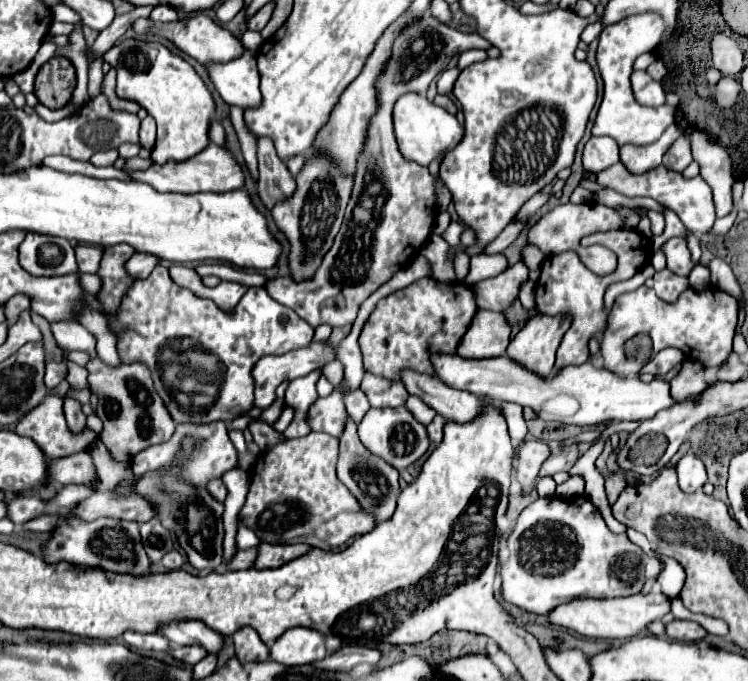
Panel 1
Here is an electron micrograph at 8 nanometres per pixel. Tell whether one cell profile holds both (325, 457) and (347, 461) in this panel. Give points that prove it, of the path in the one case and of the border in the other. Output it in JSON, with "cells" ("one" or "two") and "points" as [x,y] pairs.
{"cells":"two","points":[[338,438],[339,455],[337,456],[336,465],[338,479],[346,485],[352,492],[352,495],[356,496],[358,503],[369,512]]}

